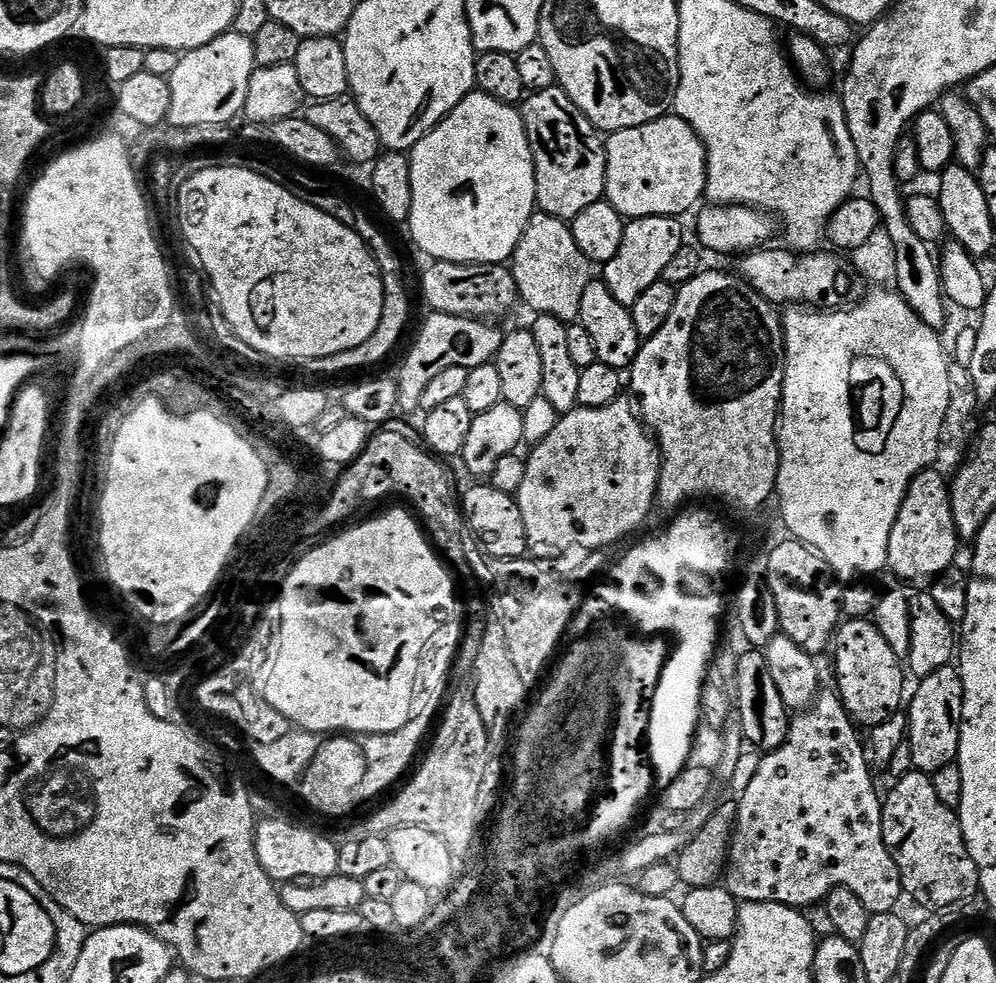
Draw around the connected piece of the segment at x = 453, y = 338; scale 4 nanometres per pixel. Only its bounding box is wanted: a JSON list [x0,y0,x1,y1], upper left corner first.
[395,312,502,412]

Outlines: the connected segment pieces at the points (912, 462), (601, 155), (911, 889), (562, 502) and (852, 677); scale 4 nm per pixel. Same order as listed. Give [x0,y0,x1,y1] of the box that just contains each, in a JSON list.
[[776,286,954,582],[522,86,608,221],[882,770,980,910],[516,398,660,557],[834,618,906,730]]

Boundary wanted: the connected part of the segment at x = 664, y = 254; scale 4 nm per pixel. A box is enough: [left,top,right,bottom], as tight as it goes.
[602,216,685,306]

